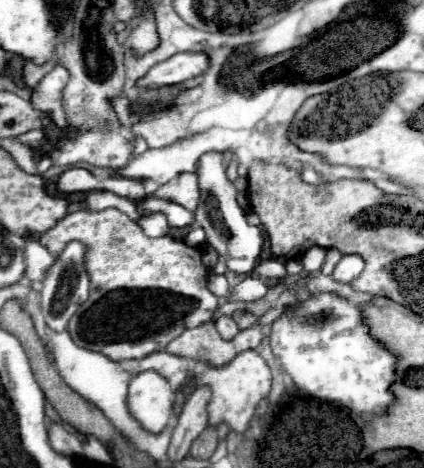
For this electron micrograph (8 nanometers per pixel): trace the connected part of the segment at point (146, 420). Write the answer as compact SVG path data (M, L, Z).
M144 371L130 381L126 403L130 415L152 435L162 433L174 415L174 391L168 381L154 371Z

